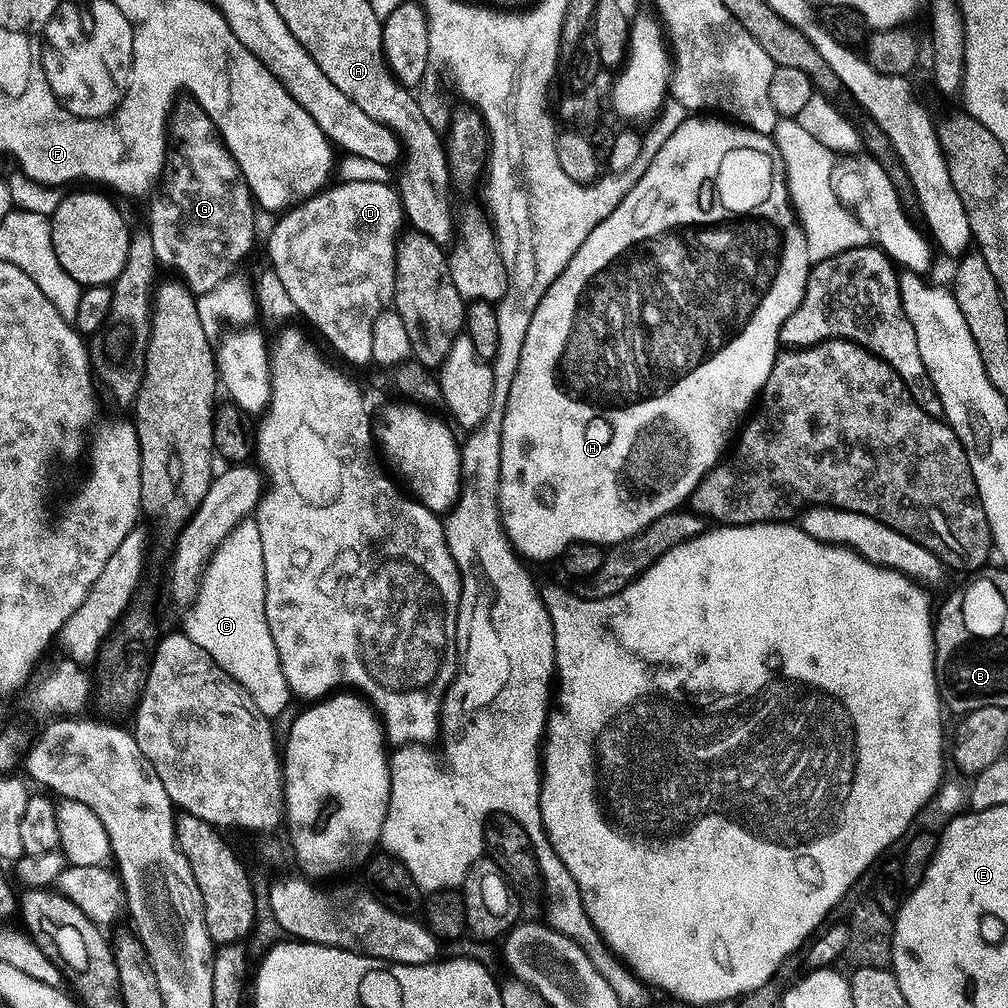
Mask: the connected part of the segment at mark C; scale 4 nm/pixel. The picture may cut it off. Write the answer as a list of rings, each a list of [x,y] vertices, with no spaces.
[[[247,519],[234,529],[212,556],[200,583],[200,592],[188,613],[190,613],[188,628],[186,627],[188,637],[198,642],[198,646],[202,646],[202,650],[206,650],[210,658],[214,658],[214,662],[222,672],[233,676],[252,695],[258,710],[262,710],[267,720],[279,721],[279,716],[294,704],[294,697],[286,682],[286,674],[278,658],[278,646],[274,646],[274,634],[270,634],[270,622],[266,618],[266,566],[262,550],[262,534],[255,519]]]

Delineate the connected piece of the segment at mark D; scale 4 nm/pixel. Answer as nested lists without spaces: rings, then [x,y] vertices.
[[[340,182],[338,184],[337,188],[335,186],[329,187],[319,196],[305,200],[308,208],[302,207],[299,203],[287,214],[281,215],[277,219],[280,221],[273,226],[272,233],[268,236],[268,256],[272,259],[271,271],[276,272],[282,286],[286,286],[286,294],[290,294],[297,313],[301,317],[305,316],[332,343],[333,350],[342,359],[349,360],[352,364],[366,364],[368,366],[372,364],[372,355],[374,354],[374,324],[396,299],[396,249],[400,246],[402,233],[406,228],[404,202],[400,199],[399,191],[391,184],[379,184],[378,182]]]

